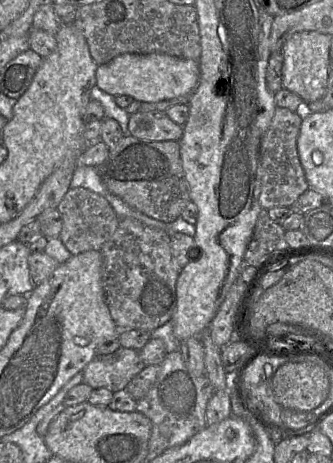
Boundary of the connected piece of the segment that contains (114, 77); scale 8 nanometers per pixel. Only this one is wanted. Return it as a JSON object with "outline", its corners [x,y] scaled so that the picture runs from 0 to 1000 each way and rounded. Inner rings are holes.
{"outline":[[[375,114],[294,140],[285,166],[288,184],[336,207],[387,205],[420,220],[474,220],[571,207],[598,177],[598,138],[486,114]]]}

